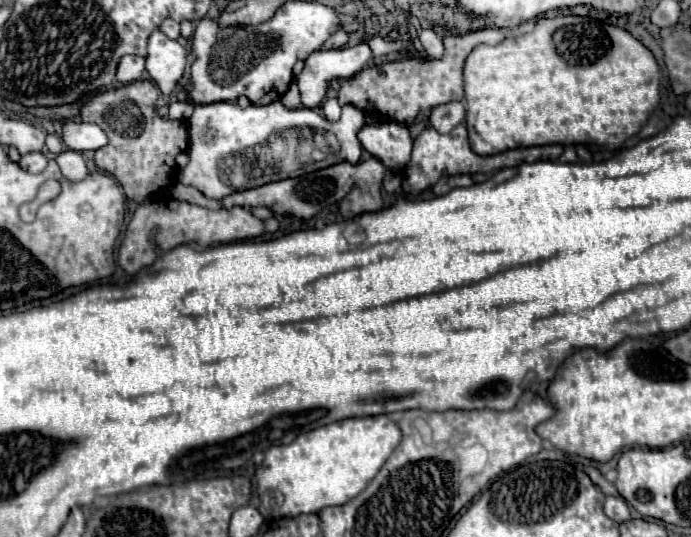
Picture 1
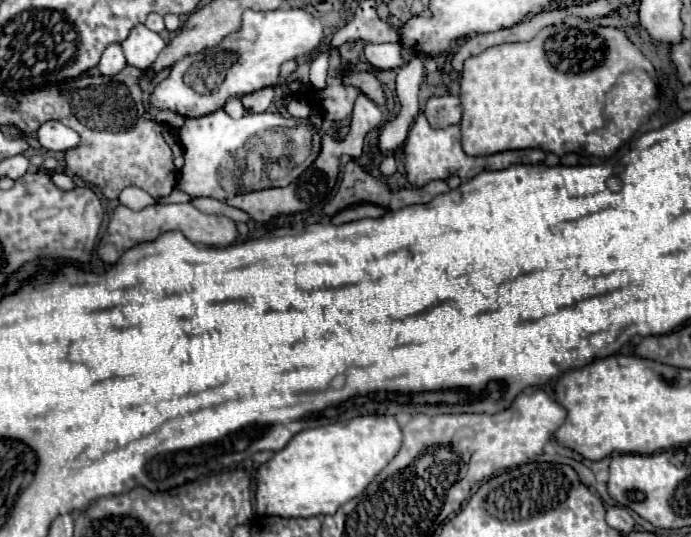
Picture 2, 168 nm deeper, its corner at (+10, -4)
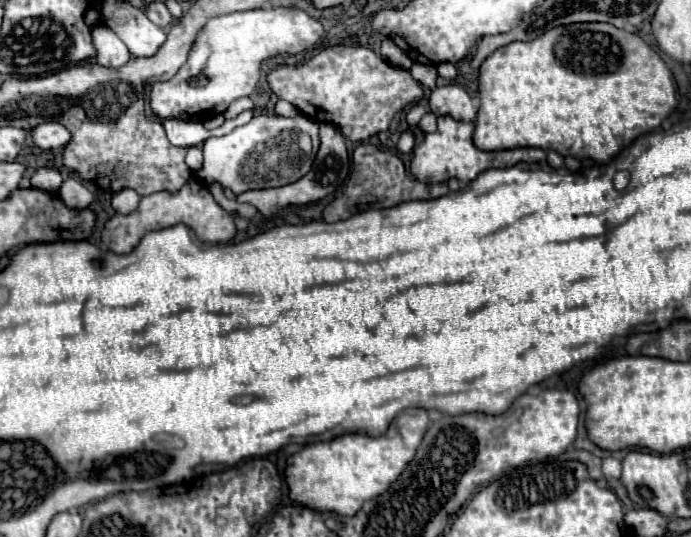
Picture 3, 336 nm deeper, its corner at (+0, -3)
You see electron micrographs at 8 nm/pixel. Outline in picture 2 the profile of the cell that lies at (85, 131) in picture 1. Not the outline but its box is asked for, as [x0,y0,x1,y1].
[38,120,80,152]

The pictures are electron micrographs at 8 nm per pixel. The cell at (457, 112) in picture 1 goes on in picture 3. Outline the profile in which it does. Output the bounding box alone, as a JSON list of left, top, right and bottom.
[430,85,476,121]

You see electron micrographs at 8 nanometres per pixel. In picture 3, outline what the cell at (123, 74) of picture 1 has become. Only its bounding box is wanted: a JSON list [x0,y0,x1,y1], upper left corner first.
[92,23,130,67]

